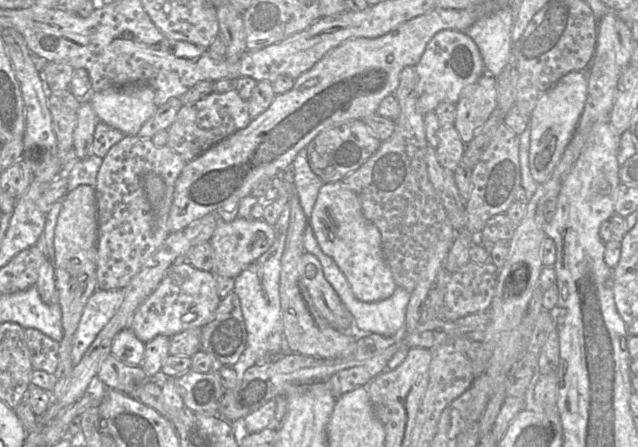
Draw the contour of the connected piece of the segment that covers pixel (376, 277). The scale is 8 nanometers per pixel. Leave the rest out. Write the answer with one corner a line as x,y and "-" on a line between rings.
342,181
324,183
320,188
311,227
322,252
334,260
358,300
377,302
394,293
397,285
383,255
380,231
364,217
358,196

